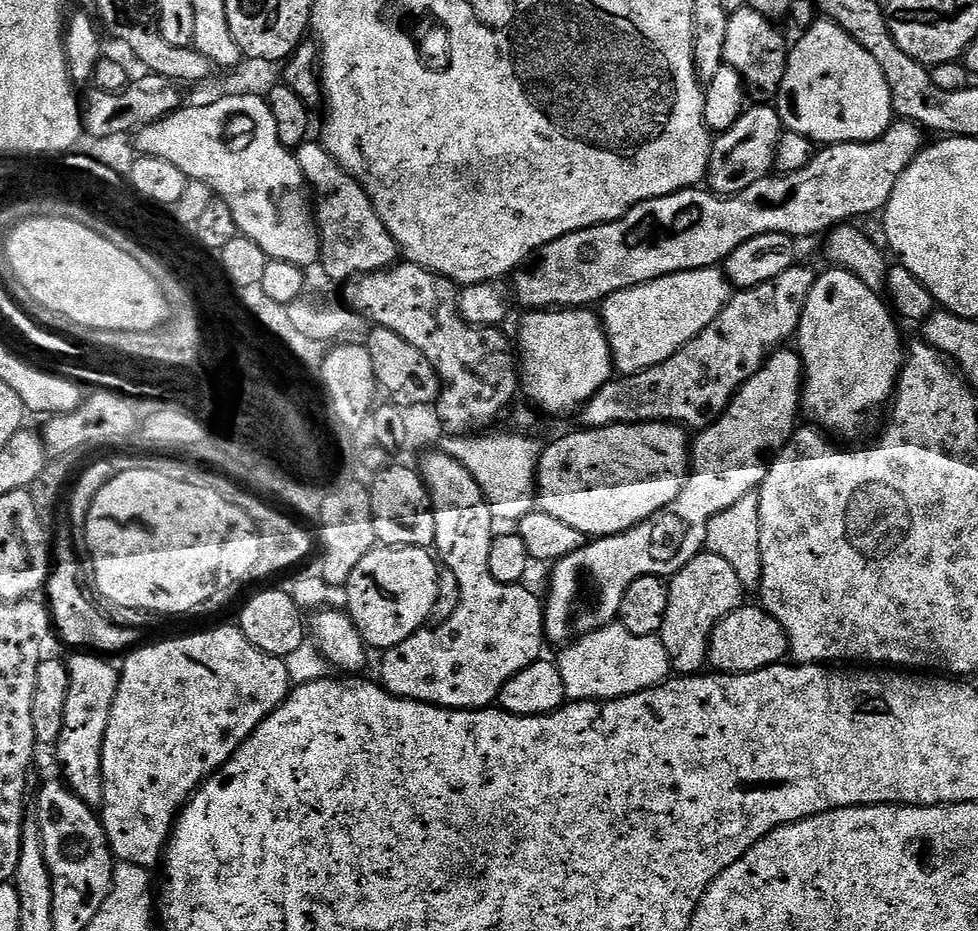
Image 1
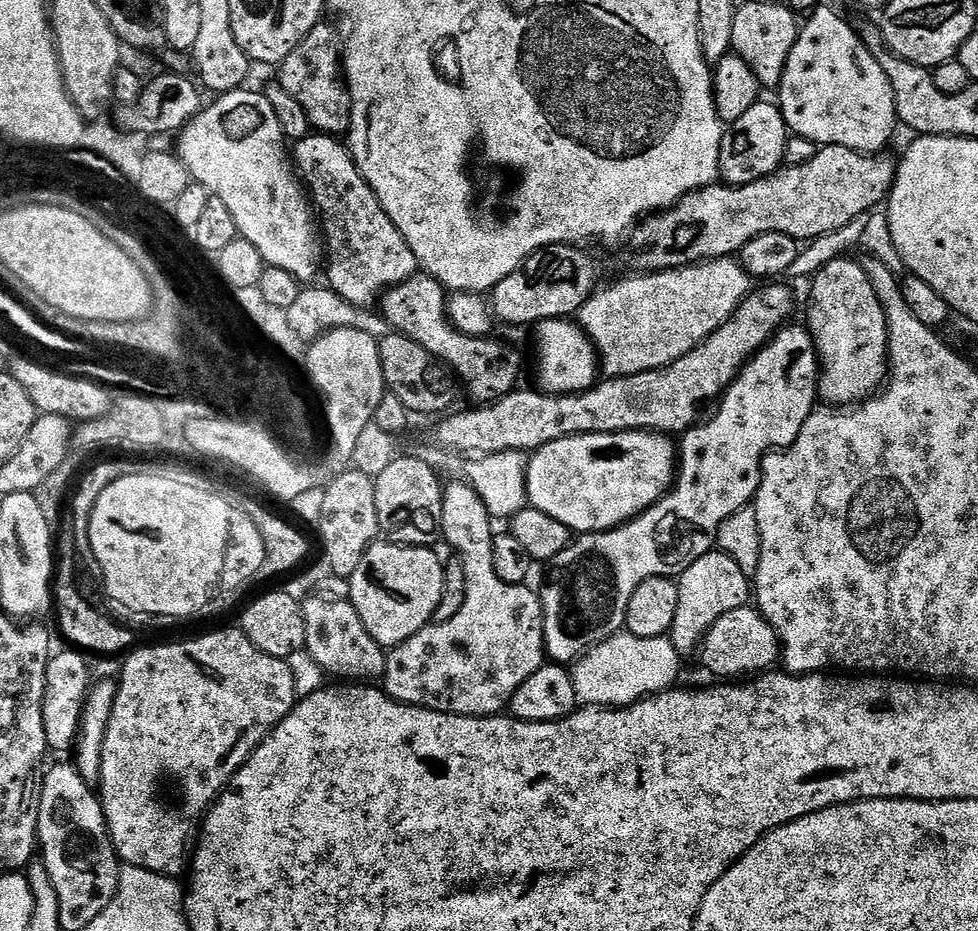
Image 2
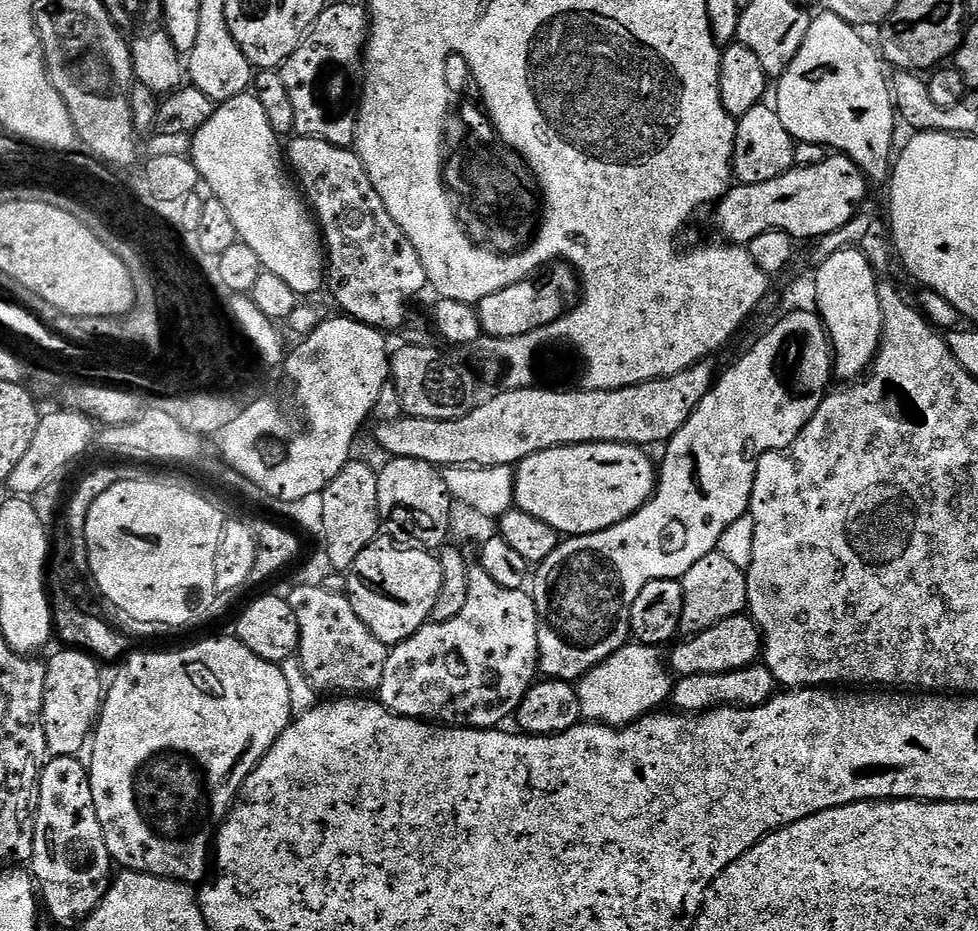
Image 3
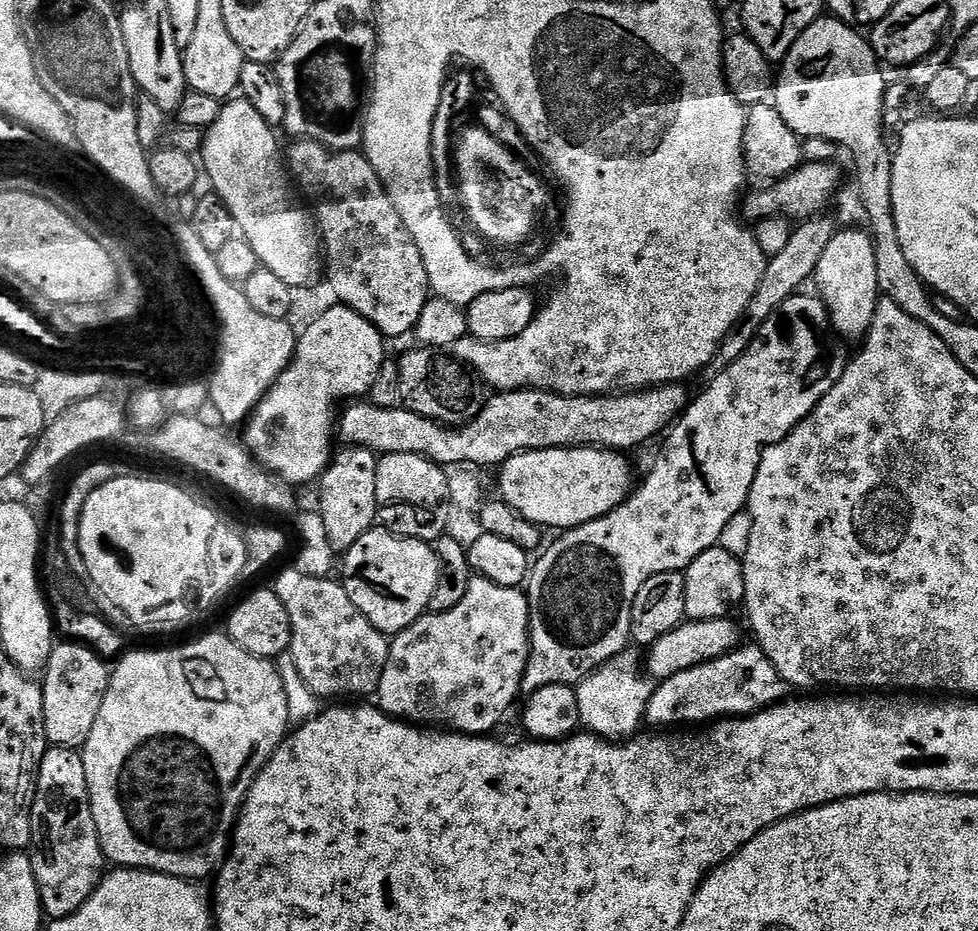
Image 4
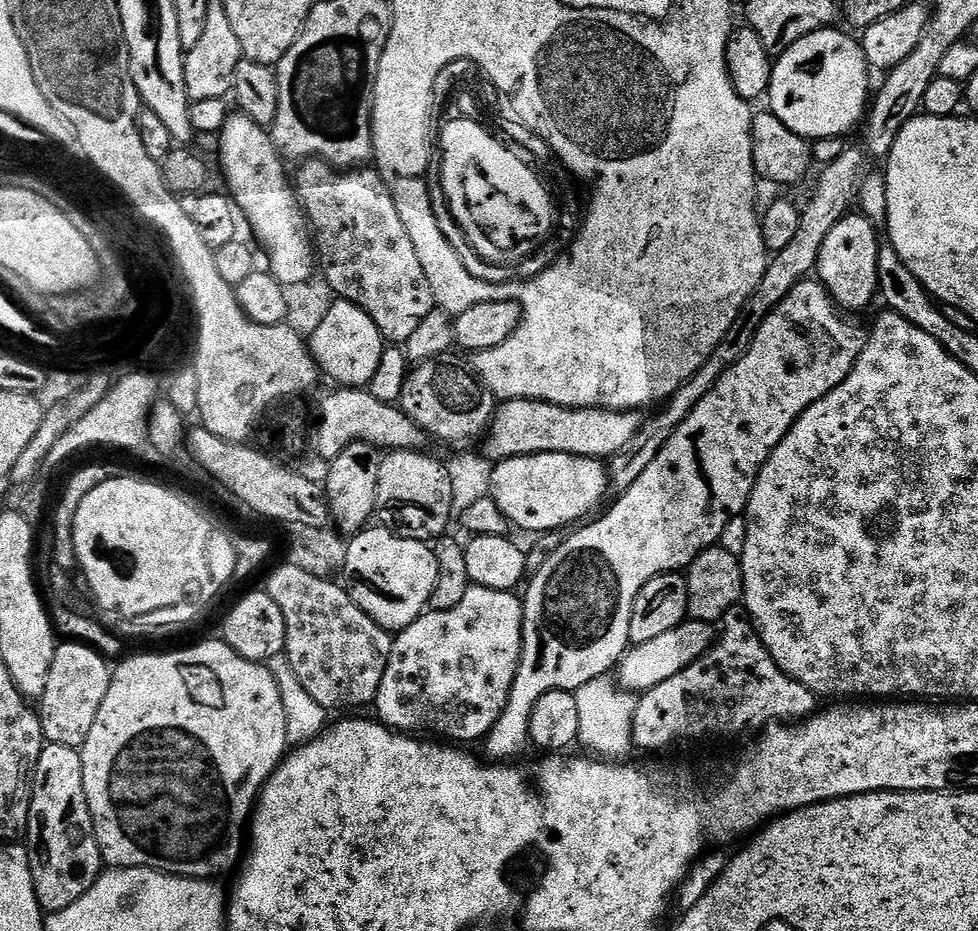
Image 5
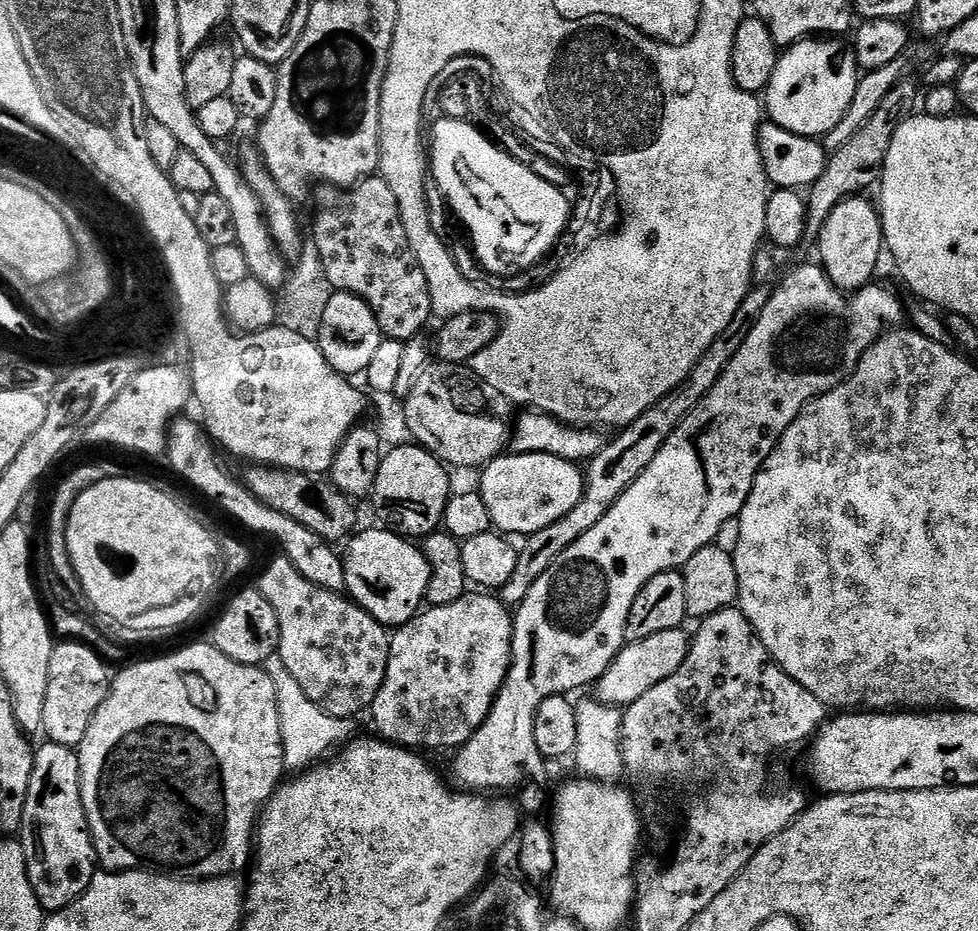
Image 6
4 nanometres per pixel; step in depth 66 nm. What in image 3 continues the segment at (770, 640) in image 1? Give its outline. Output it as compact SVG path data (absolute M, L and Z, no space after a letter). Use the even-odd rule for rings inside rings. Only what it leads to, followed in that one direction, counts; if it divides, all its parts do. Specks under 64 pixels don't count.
M748 614L731 616L684 639L688 640L681 639L671 645L670 668L680 676L700 676L703 672L729 672L734 668L747 668L762 656L760 628Z

